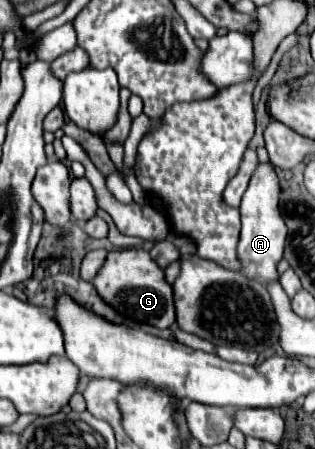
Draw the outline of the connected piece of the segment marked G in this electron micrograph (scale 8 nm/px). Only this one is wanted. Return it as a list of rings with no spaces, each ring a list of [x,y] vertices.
[[[142,247],[110,251],[104,265],[92,279],[92,285],[100,299],[104,299],[104,303],[108,303],[114,311],[124,317],[130,317],[136,323],[146,323],[158,329],[168,329],[176,323],[172,287],[164,281],[164,271]]]

